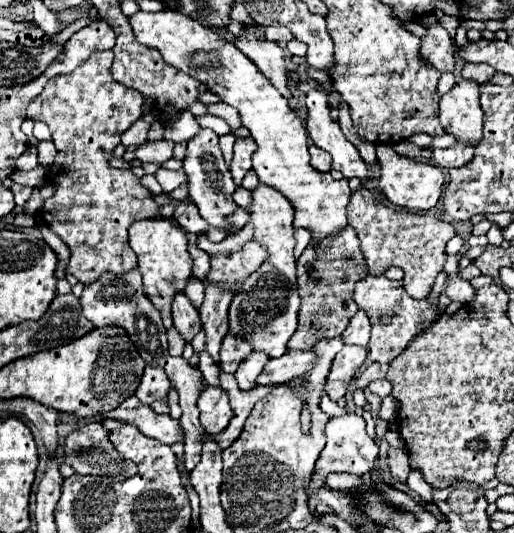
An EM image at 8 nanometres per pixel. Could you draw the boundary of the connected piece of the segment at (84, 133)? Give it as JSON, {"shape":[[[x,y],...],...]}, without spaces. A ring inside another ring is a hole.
{"shape":[[[112,50],[90,54],[90,58],[80,64],[80,68],[72,70],[70,74],[62,74],[48,80],[44,90],[30,102],[26,112],[30,120],[34,122],[40,120],[50,128],[52,140],[58,150],[56,162],[52,162],[46,172],[46,178],[56,188],[56,192],[42,206],[42,222],[68,246],[70,258],[66,274],[72,274],[84,286],[96,282],[106,272],[120,276],[136,268],[136,254],[128,245],[128,226],[144,218],[162,218],[160,206],[154,202],[148,188],[140,184],[140,178],[134,176],[130,170],[110,166],[114,148],[120,144],[122,132],[142,116],[144,106],[144,98],[140,92],[120,86],[116,80],[112,80],[110,66],[112,66]]]}

